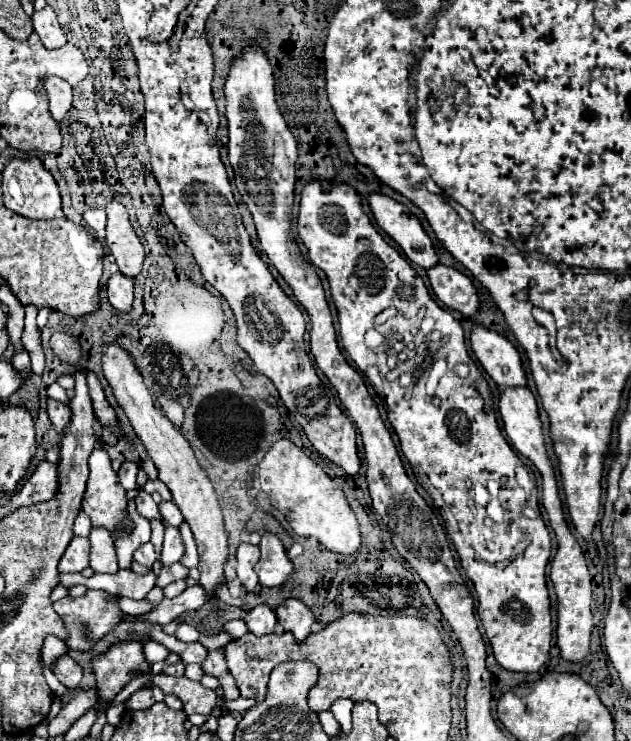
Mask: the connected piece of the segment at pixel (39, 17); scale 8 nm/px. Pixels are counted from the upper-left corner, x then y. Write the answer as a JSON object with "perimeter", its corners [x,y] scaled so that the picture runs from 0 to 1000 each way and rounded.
{"perimeter":[[[71,8],[68,13],[52,19],[52,38],[65,49],[68,62],[78,65],[78,67],[97,65],[106,57],[106,51],[100,46],[100,40],[97,40],[97,35],[90,30],[90,22],[87,22],[81,8]]]}

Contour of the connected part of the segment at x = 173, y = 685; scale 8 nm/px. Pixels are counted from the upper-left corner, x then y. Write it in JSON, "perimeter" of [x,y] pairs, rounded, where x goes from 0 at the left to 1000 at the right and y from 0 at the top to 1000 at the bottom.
{"perimeter":[[[249,910],[242,915],[242,923],[252,926],[258,934],[274,934],[277,939],[284,939],[290,947],[290,961],[296,966],[303,966],[309,961],[334,964],[334,958],[341,955],[341,947],[344,947],[341,934],[322,928],[315,920],[296,918],[293,912],[277,915],[277,912]]]}

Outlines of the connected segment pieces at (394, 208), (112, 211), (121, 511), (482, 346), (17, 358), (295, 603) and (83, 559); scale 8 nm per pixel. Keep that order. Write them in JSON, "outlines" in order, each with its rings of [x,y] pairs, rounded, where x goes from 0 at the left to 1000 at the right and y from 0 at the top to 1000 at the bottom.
{"outlines":[[[[585,262],[582,275],[594,291],[597,305],[632,329],[632,335],[655,356],[664,356],[670,362],[693,356],[693,343],[680,318],[674,316],[661,291],[645,283],[645,278],[607,262]]],[[[179,270],[170,275],[166,283],[170,283],[166,327],[179,343],[189,364],[198,372],[214,375],[223,367],[227,351],[230,351],[227,329],[223,329],[220,318],[214,316],[211,305],[204,300],[204,289],[195,275]]],[[[151,605],[141,618],[141,648],[132,672],[132,691],[144,699],[147,713],[166,713],[176,723],[185,723],[189,713],[208,713],[208,702],[201,696],[198,659],[189,653],[185,637],[176,632],[176,621],[160,605]]],[[[750,437],[743,462],[746,462],[746,475],[762,489],[769,502],[788,516],[788,521],[794,518],[835,521],[823,475],[803,456],[791,453],[788,448],[762,437]]],[[[33,472],[33,475],[27,475],[24,480],[21,480],[21,494],[30,499],[30,502],[49,502],[49,494],[46,494],[46,475],[43,472]]],[[[471,807],[448,810],[436,821],[436,829],[442,842],[448,842],[448,848],[461,853],[471,864],[483,864],[483,858],[493,856],[493,842],[499,839],[499,831],[483,815],[477,815],[477,810]]],[[[116,723],[100,753],[94,756],[94,772],[128,772],[141,764],[141,729]]]]}

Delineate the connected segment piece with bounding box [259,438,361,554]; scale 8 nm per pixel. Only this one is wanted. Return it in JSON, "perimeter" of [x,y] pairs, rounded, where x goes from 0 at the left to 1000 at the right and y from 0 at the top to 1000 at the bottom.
{"perimeter":[[[439,594],[410,629],[414,661],[426,667],[433,686],[452,694],[458,710],[471,723],[499,726],[518,742],[537,748],[563,748],[572,740],[572,721],[566,699],[544,667],[544,661],[461,594]]]}

